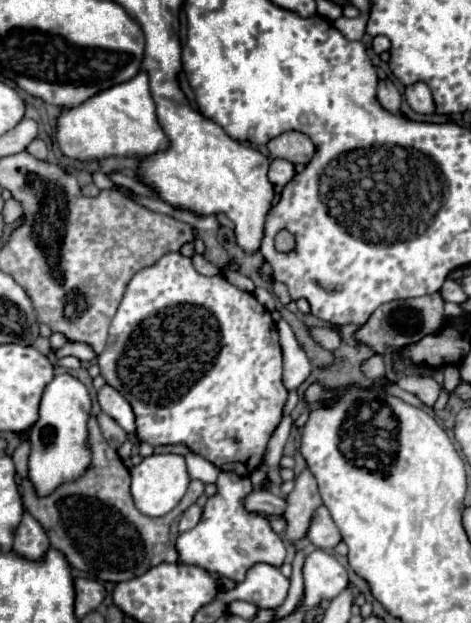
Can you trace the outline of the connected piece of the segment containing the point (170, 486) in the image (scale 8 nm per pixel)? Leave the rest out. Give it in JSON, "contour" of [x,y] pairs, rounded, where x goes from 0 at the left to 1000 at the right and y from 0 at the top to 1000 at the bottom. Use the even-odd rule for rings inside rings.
{"contour":[[[344,727],[306,734],[297,746],[280,750],[280,798],[289,814],[318,830],[344,830],[361,823],[382,801],[391,798],[403,775],[403,762],[395,756],[395,740],[386,730],[374,727]]]}

